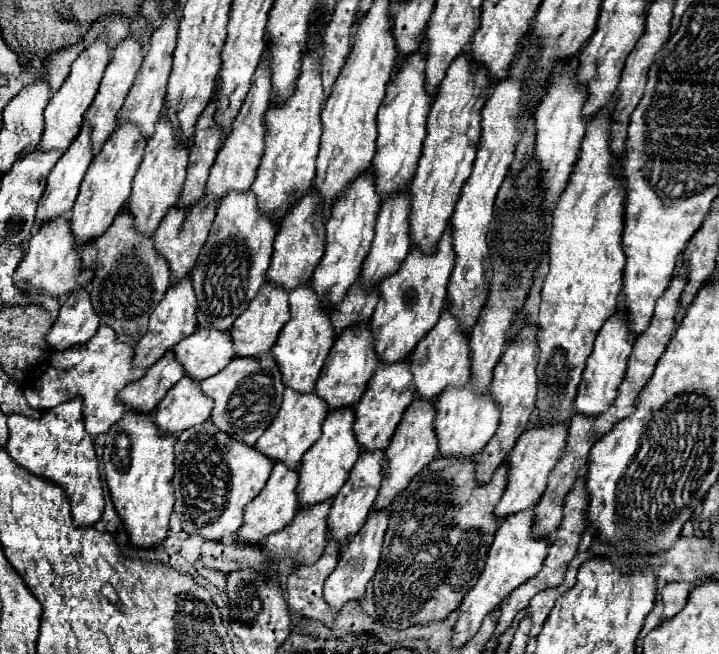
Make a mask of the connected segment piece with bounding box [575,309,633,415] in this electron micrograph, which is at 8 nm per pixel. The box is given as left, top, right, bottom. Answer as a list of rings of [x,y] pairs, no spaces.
[[[617,311],[615,315],[611,315],[605,325],[601,327],[601,331],[595,337],[595,347],[587,359],[587,367],[583,371],[583,379],[579,383],[577,389],[577,397],[575,397],[575,407],[579,413],[585,415],[599,415],[603,413],[609,403],[617,397],[617,387],[625,375],[625,365],[627,365],[627,357],[631,353],[631,331],[629,331],[629,323],[625,321],[625,311]]]

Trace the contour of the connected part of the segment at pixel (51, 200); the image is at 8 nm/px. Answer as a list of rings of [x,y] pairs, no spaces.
[[[85,115],[79,135],[73,139],[73,143],[69,145],[69,149],[63,153],[63,157],[59,159],[59,163],[55,163],[53,171],[47,177],[47,189],[43,193],[43,201],[39,201],[39,207],[37,207],[37,223],[49,221],[53,217],[59,217],[59,215],[65,215],[67,211],[71,211],[71,207],[73,207],[73,203],[77,199],[77,193],[79,193],[79,185],[81,185],[81,181],[85,177],[85,171],[87,171],[91,159],[93,159],[91,127],[89,127],[89,119]]]

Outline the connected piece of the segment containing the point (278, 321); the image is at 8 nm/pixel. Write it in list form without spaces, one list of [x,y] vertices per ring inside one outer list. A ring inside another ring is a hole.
[[[265,281],[263,287],[259,289],[257,297],[253,299],[253,303],[249,303],[249,307],[235,319],[235,323],[231,327],[231,337],[235,343],[235,355],[261,357],[261,355],[269,353],[269,349],[277,341],[281,327],[289,319],[291,319],[291,315],[289,315],[289,293],[283,287],[277,287],[277,283]]]

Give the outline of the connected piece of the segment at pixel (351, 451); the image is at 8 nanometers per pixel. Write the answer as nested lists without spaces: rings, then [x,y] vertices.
[[[339,407],[339,411],[331,411],[323,423],[323,435],[309,447],[299,465],[299,485],[297,495],[301,507],[309,507],[309,503],[321,503],[321,499],[331,499],[337,495],[341,485],[347,481],[351,467],[355,465],[361,445],[353,433],[355,413],[353,407]]]

